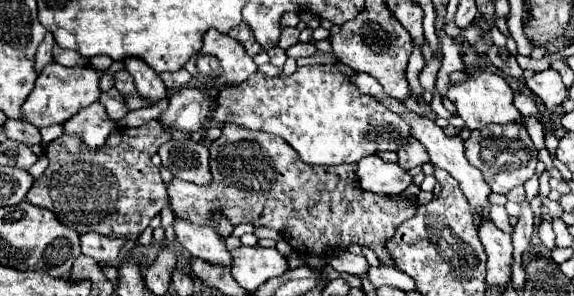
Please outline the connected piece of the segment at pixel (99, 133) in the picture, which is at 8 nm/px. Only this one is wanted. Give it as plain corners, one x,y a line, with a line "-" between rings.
93,103
89,109
81,109
73,119
63,123
65,133
77,133
83,137
85,145
91,149
101,149
107,143
107,137
117,131
117,123
109,119
101,103

